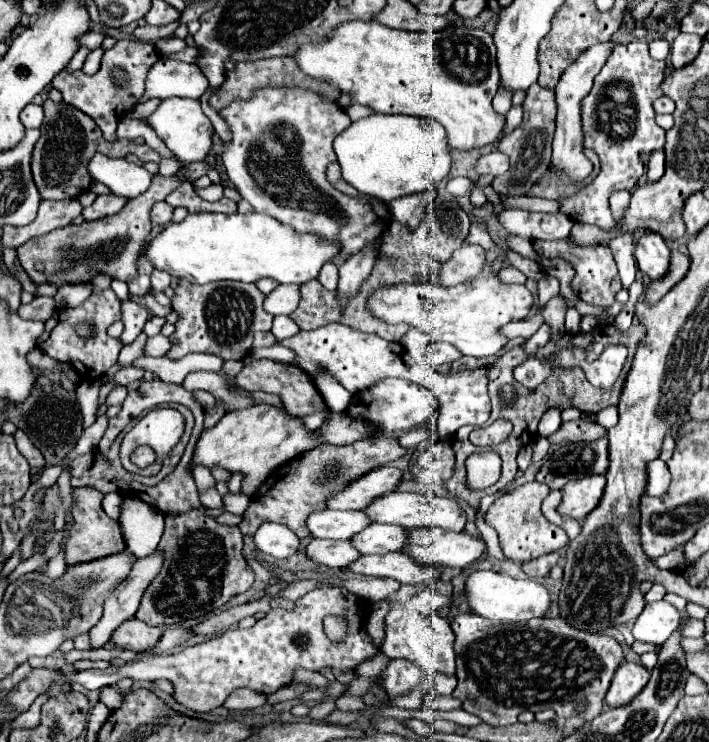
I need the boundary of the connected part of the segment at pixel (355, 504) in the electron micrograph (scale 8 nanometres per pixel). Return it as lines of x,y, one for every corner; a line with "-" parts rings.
380,466
376,470
370,470
366,472
366,476
360,476
348,482
340,492
330,496
326,502
326,508
362,510
370,500
396,490
400,478
402,478
402,472
392,466

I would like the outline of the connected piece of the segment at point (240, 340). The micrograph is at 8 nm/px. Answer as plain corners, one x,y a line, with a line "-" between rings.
180,280
176,296
172,298
172,308
180,314
180,320
176,322
176,332
170,336
172,348
166,352
166,358
180,360
190,352
206,352
234,360
248,356
252,350
254,332
272,328
274,316
264,312
264,298
266,296
256,288
256,284
226,280
200,286

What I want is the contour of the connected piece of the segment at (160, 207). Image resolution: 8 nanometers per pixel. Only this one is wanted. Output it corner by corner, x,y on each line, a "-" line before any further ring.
156,202
152,208
152,224
168,224
172,220
174,208
166,202

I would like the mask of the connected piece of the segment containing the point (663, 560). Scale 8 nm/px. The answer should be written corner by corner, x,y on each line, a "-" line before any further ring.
676,548
676,550
672,550
672,552
666,554
666,556
654,558
654,564
656,564
658,568
664,568
664,570
674,570
674,568
678,568
678,566
682,564
682,548

